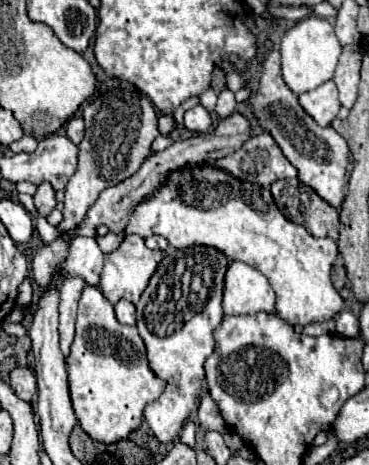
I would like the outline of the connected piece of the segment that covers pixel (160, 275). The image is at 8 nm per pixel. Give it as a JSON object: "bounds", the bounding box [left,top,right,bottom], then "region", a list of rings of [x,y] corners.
{"bounds":[137,247,229,443],"region":[[[211,247],[169,249],[137,303],[137,329],[147,347],[151,371],[165,381],[165,389],[145,407],[145,419],[161,443],[169,443],[181,431],[201,391],[203,361],[213,353],[213,329],[221,323],[223,275],[229,259]]]}

